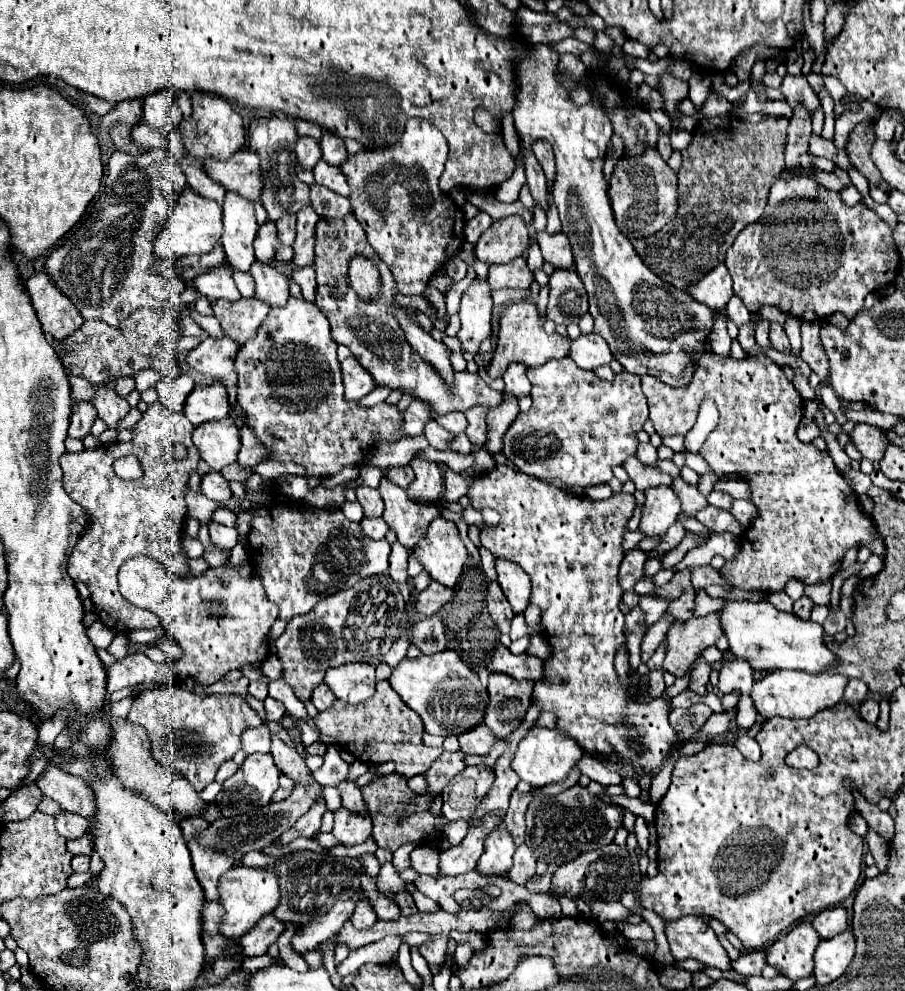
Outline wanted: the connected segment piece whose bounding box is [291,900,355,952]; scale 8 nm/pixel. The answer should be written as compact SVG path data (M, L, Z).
M339 900L327 914L313 918L309 924L301 928L301 934L293 936L291 940L293 950L305 952L323 944L327 938L335 936L343 928L343 924L351 918L353 910L355 910L353 900Z

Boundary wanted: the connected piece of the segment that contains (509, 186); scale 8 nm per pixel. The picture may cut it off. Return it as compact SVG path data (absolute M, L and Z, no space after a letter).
M519 152L519 156L517 156L517 168L515 168L513 176L507 182L503 182L495 190L493 196L495 196L497 202L515 202L519 198L519 190L521 190L525 183L526 176L524 172L523 152Z

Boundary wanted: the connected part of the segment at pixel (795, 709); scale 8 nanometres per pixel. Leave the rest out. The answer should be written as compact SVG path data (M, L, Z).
M769 672L759 682L755 682L755 688L751 692L757 712L763 718L783 716L783 718L809 718L815 716L821 708L829 708L829 704L837 704L843 698L843 688L847 684L845 674L823 674L823 676L811 676L807 672Z

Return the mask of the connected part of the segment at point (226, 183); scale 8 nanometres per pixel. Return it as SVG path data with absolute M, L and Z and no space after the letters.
M239 150L229 160L217 160L207 156L205 160L207 176L221 184L225 190L239 192L249 200L257 200L261 192L261 176L259 176L259 158L253 152Z

